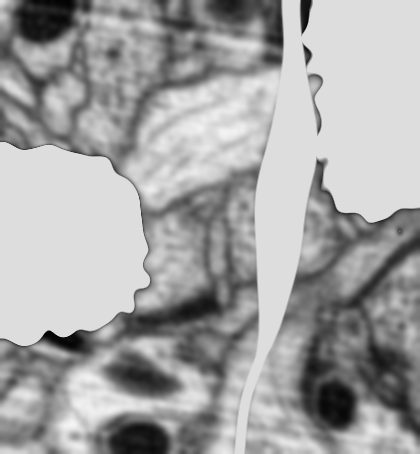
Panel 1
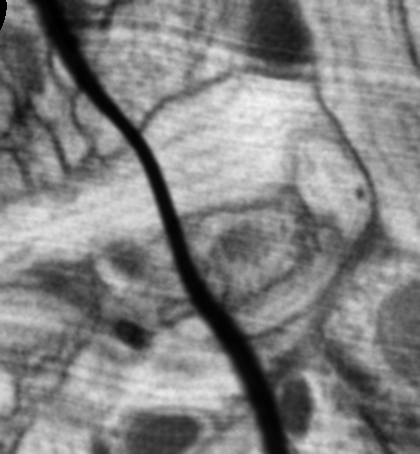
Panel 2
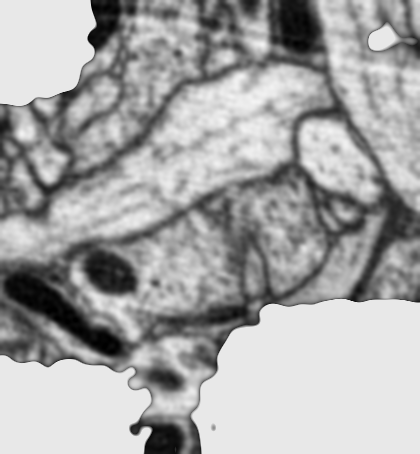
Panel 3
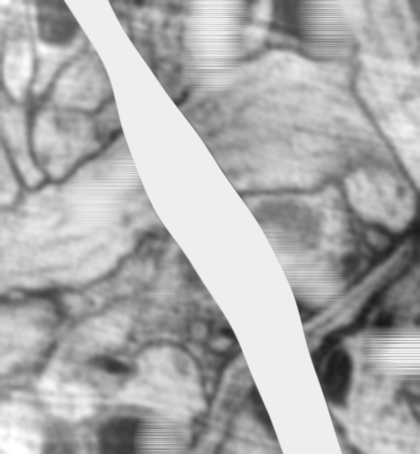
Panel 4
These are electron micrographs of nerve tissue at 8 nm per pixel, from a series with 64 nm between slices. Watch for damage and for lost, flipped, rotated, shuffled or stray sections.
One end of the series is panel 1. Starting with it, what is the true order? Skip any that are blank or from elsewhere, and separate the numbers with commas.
1, 3, 2, 4

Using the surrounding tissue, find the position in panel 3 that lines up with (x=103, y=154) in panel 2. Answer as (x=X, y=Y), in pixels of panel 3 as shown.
(x=79, y=167)

